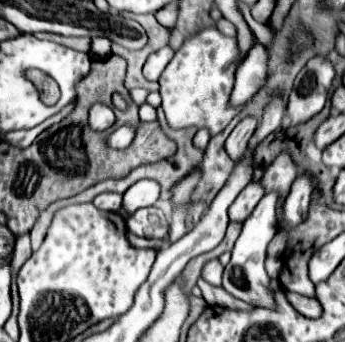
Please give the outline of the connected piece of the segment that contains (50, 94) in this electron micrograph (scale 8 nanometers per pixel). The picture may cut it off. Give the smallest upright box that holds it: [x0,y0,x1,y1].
[25,69,59,105]

